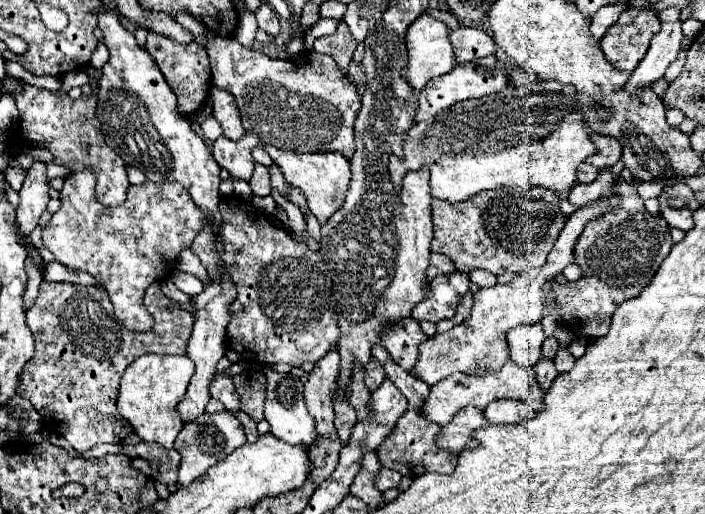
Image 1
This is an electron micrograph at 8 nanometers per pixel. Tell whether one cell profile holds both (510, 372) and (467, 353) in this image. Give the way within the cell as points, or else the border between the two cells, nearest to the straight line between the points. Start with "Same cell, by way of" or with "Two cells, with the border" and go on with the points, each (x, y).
Two cells, with the border (431, 387), (457, 372), (472, 374), (485, 371), (486, 369), (498, 370), (509, 359)

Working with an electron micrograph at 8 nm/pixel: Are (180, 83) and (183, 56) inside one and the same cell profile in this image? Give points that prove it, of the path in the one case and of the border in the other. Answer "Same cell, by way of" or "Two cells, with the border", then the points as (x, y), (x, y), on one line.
Same cell, by way of (185, 70)

